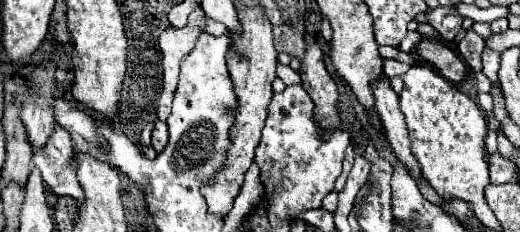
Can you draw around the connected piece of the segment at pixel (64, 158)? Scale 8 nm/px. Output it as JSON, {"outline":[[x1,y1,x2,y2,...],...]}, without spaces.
{"outline":[[55,125,51,141,41,153,33,155,33,163,39,167,43,181,57,195,69,195,75,201,83,201,85,193,77,181,75,149,65,129]]}

